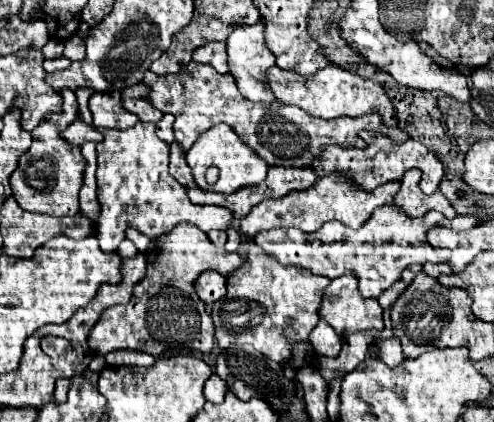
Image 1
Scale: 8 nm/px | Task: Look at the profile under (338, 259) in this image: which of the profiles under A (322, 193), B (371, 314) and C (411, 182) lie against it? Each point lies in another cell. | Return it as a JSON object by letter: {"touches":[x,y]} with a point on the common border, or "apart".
{"A":{"touches":[324,224]},"B":{"touches":[357,284]},"C":{"touches":[423,214]}}

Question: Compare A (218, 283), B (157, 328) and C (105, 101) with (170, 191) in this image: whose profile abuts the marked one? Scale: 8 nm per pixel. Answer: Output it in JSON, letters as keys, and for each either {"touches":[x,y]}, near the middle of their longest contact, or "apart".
{"A":"apart","B":{"touches":[176,226]},"C":{"touches":[120,129]}}

